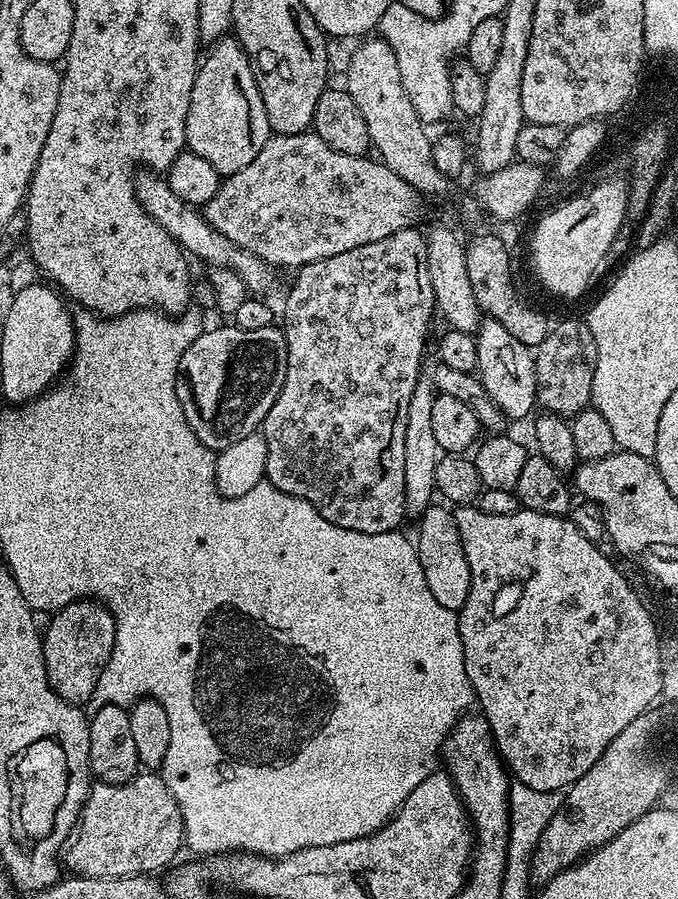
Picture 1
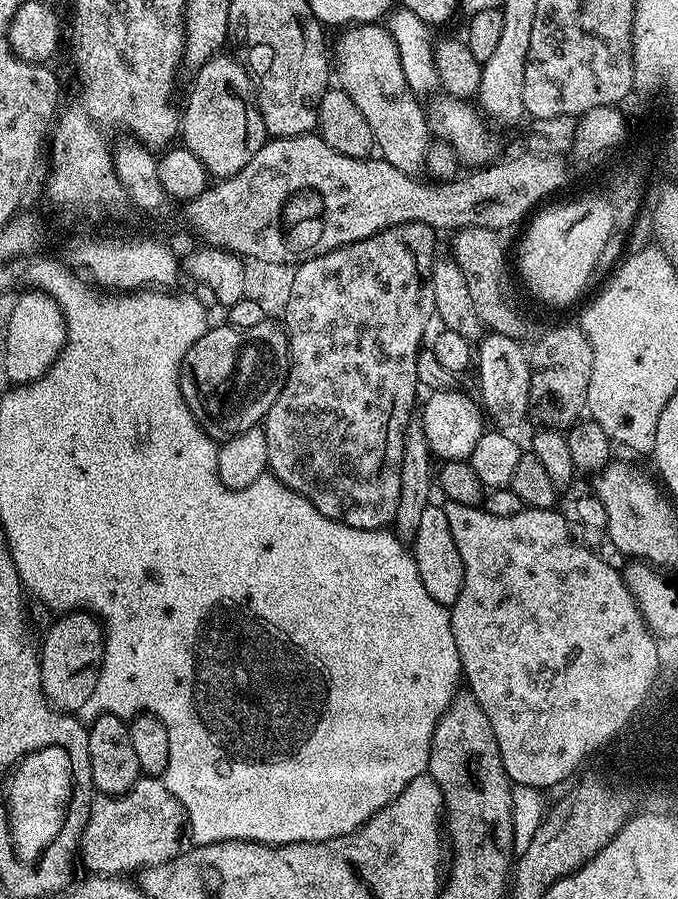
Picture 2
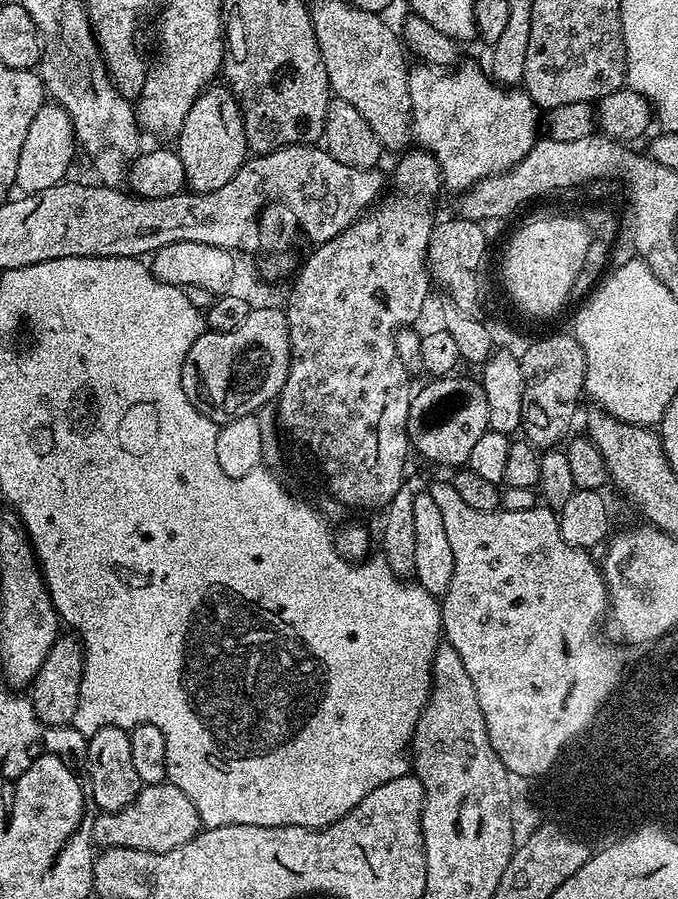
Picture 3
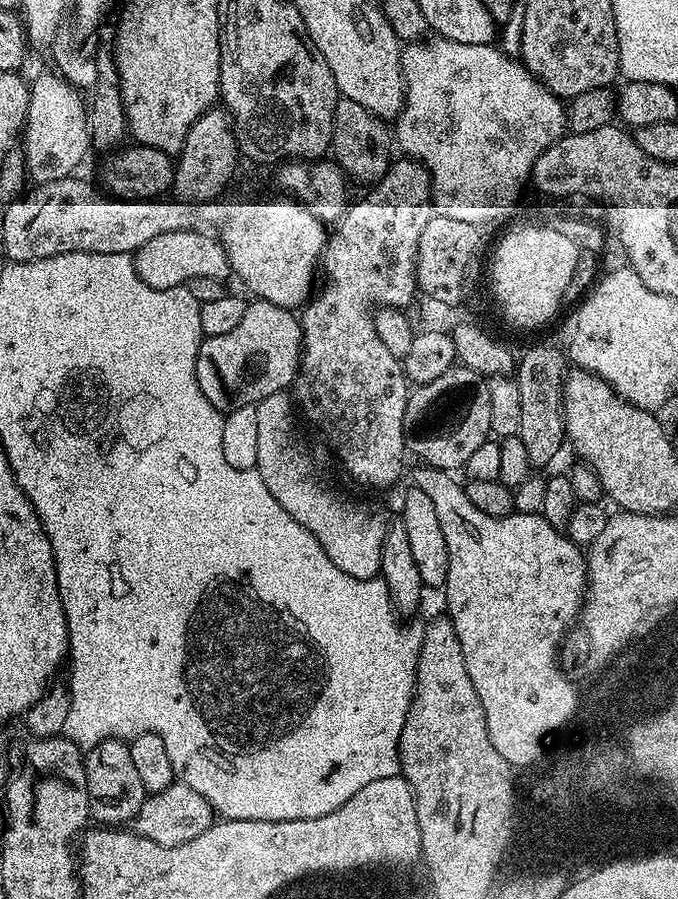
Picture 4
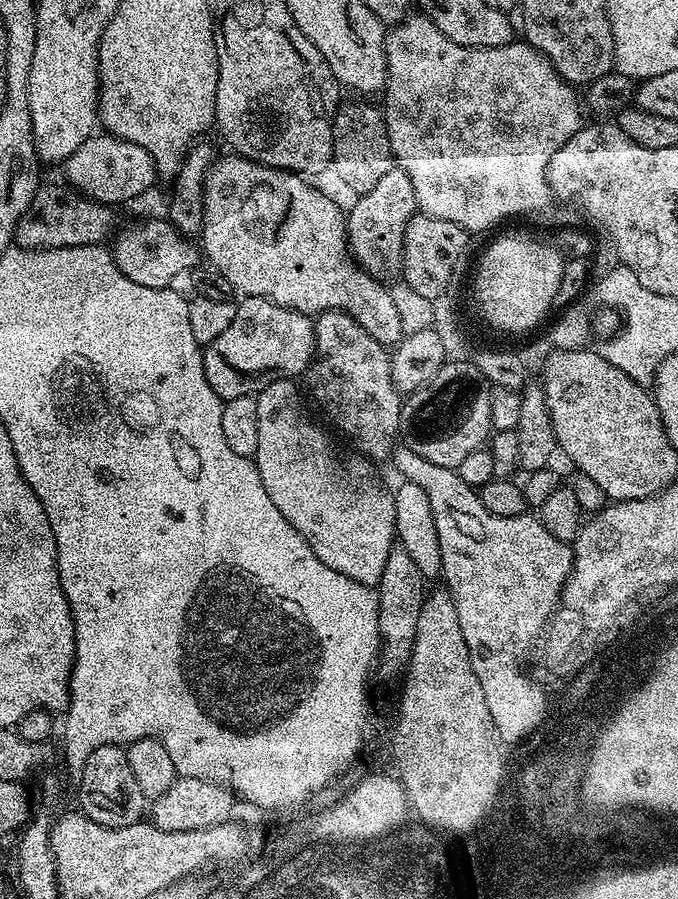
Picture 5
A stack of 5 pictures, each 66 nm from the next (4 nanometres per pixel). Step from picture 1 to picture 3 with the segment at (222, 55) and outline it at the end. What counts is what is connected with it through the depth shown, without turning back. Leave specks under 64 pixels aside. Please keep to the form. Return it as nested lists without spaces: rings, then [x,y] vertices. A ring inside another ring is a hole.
[[[220,82],[205,88],[194,106],[190,106],[190,114],[186,114],[186,122],[182,122],[182,130],[176,142],[174,148],[182,158],[186,184],[191,191],[209,192],[218,190],[218,186],[226,186],[226,182],[238,174],[250,156],[248,135],[244,129],[244,112],[235,92]]]

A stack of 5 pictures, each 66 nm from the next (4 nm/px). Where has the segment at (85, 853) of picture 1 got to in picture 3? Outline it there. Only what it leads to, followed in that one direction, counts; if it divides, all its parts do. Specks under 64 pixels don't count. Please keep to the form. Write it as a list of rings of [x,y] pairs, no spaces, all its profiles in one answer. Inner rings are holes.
[[[165,782],[141,787],[134,802],[122,810],[97,815],[92,821],[92,839],[104,848],[165,852],[190,842],[201,828],[200,815],[194,802],[190,802],[190,798],[186,798],[178,786]]]

